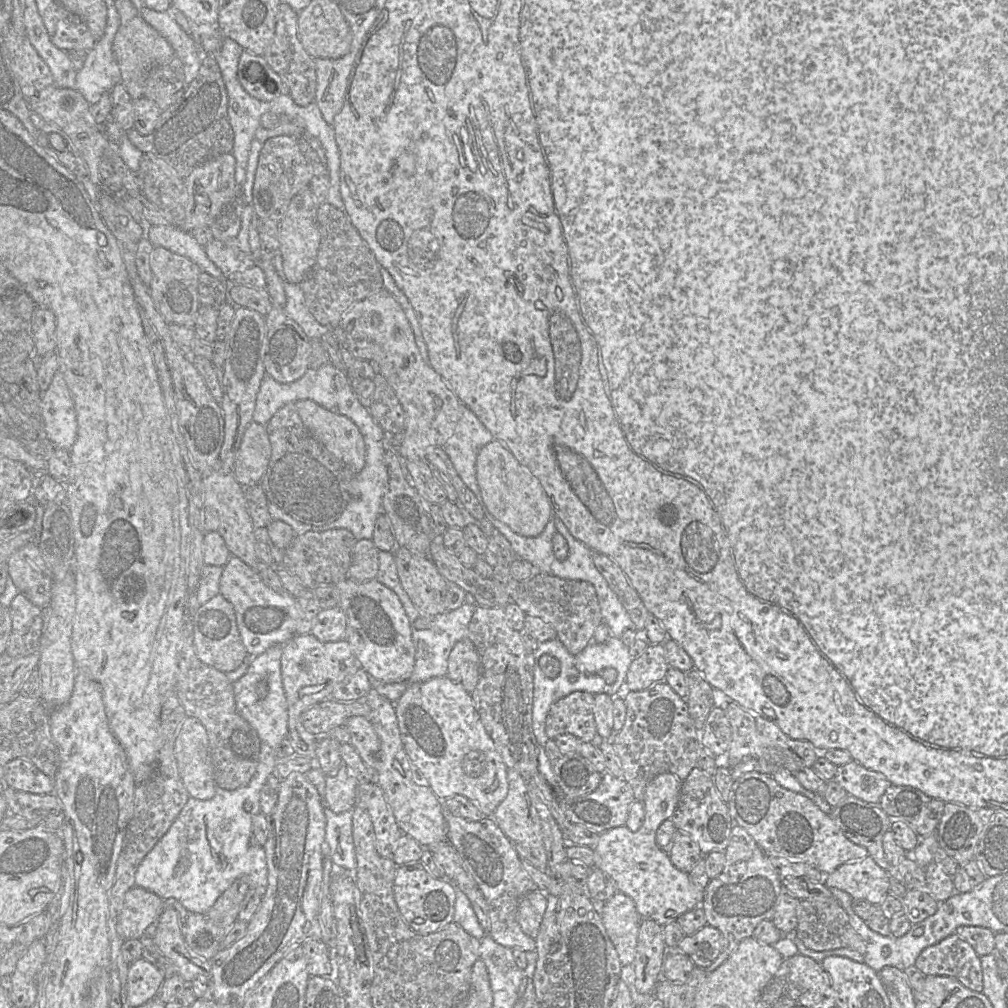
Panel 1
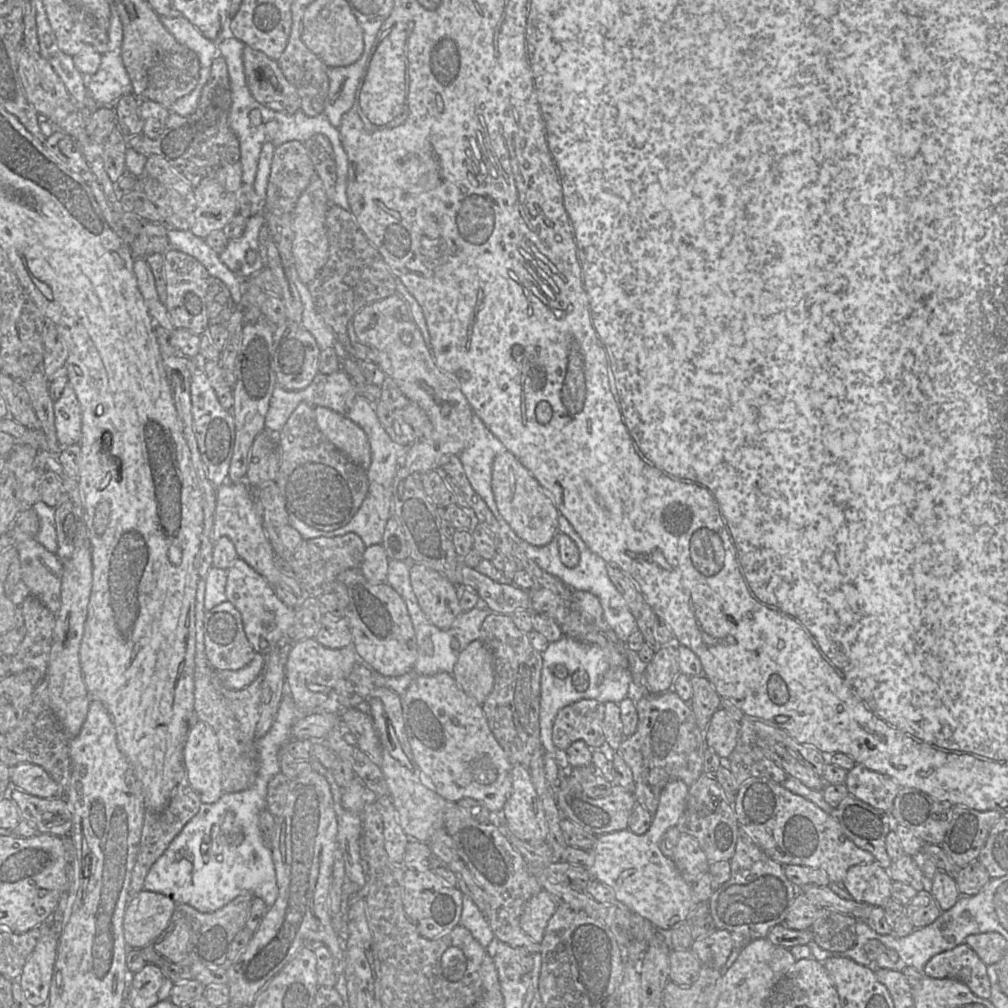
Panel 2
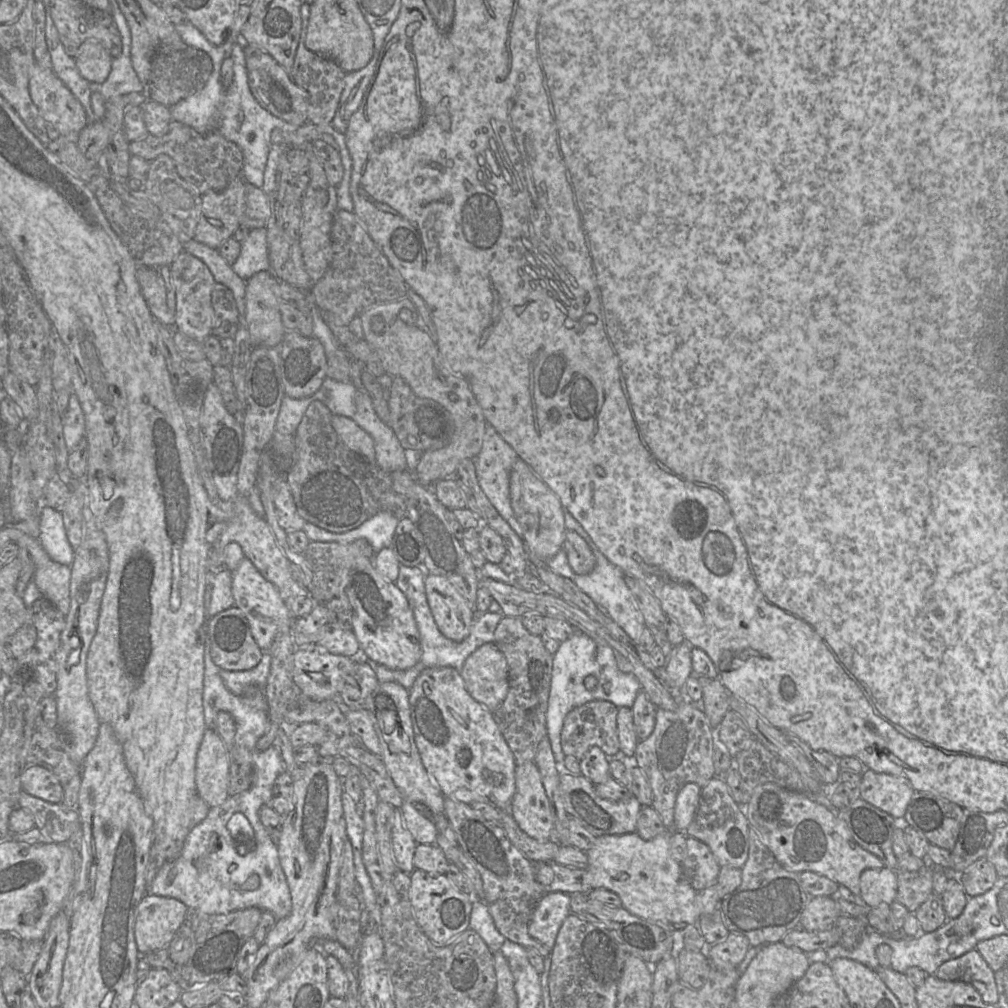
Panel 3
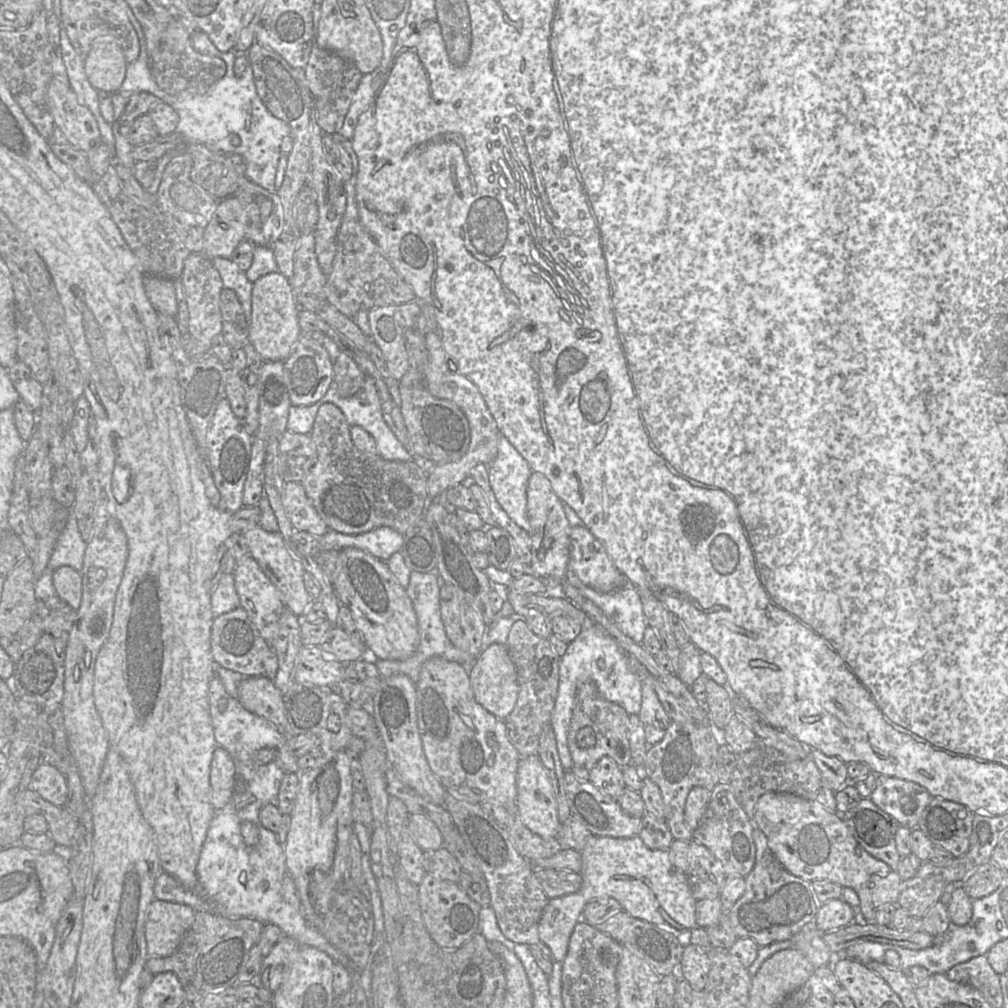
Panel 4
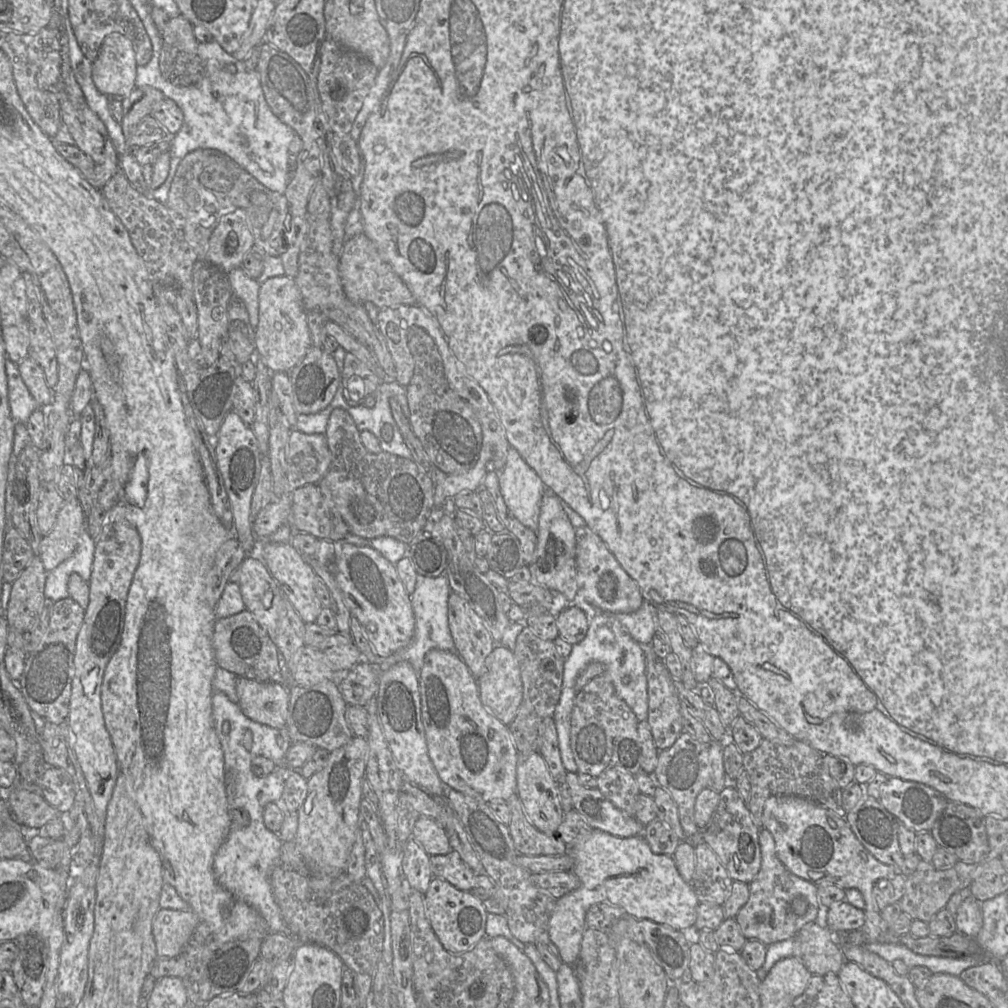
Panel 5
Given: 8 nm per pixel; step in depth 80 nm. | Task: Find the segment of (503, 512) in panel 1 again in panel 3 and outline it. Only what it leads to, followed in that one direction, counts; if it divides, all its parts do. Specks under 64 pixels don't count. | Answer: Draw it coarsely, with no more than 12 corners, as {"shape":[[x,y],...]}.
{"shape":[[522,459],[510,499],[527,549],[543,560],[563,548],[559,497]]}

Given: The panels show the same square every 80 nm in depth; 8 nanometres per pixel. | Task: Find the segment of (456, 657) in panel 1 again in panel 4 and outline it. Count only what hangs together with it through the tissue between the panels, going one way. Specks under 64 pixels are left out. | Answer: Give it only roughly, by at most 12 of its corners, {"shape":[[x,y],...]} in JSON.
{"shape":[[503,644],[468,667],[476,701],[504,721],[518,698],[516,667]]}

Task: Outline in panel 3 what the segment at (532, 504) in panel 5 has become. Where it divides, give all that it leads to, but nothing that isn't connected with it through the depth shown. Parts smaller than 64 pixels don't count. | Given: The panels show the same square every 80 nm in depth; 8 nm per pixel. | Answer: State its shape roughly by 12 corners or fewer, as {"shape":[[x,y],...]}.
{"shape":[[490,424],[473,459],[479,485],[523,539],[510,499],[516,451]]}

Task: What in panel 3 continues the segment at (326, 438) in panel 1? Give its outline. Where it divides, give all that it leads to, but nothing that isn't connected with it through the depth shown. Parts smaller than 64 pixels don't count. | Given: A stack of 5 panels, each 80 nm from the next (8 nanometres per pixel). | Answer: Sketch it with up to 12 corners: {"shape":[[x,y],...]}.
{"shape":[[333,415],[343,444],[375,462],[373,438],[352,419]]}

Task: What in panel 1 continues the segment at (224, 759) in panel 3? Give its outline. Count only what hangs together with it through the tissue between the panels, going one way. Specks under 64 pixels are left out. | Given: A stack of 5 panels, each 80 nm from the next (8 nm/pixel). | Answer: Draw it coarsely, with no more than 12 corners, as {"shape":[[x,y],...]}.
{"shape":[[185,718],[174,754],[189,795],[212,799],[207,731]]}

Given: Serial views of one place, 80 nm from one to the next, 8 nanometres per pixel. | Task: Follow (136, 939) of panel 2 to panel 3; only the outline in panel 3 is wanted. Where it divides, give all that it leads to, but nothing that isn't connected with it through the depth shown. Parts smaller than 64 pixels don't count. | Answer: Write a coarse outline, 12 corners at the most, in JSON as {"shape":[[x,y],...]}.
{"shape":[[147,894],[137,908],[141,954],[167,947],[188,907]]}

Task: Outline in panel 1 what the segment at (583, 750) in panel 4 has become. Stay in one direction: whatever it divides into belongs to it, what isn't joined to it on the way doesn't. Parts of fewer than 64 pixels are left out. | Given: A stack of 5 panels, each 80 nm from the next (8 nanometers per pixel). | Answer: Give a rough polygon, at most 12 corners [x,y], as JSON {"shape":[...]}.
{"shape":[[575,691],[555,702],[546,719],[549,739],[599,736],[594,695]]}

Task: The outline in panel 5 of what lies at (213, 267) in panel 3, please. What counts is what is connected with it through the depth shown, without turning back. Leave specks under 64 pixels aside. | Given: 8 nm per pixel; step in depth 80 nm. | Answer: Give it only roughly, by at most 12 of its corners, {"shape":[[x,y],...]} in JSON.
{"shape":[[240,267],[226,274],[245,305],[250,324],[259,322],[259,282]]}

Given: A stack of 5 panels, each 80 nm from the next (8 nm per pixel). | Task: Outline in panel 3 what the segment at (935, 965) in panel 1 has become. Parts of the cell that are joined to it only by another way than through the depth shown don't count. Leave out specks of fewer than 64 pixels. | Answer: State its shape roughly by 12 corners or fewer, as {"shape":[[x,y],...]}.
{"shape":[[976,948],[942,963],[934,975],[969,983],[998,1003],[995,972]]}

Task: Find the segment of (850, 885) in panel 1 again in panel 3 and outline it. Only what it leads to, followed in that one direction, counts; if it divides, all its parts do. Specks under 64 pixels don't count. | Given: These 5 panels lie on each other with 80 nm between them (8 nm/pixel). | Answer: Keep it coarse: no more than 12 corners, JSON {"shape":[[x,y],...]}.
{"shape":[[887,867],[860,876],[860,900],[868,907],[896,900],[898,878]]}

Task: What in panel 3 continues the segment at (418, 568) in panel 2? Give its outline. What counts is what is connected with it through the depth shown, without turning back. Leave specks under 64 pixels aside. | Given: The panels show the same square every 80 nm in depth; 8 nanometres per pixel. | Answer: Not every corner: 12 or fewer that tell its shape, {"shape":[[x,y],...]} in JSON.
{"shape":[[441,575],[425,590],[439,630],[452,641],[469,635],[478,613]]}

